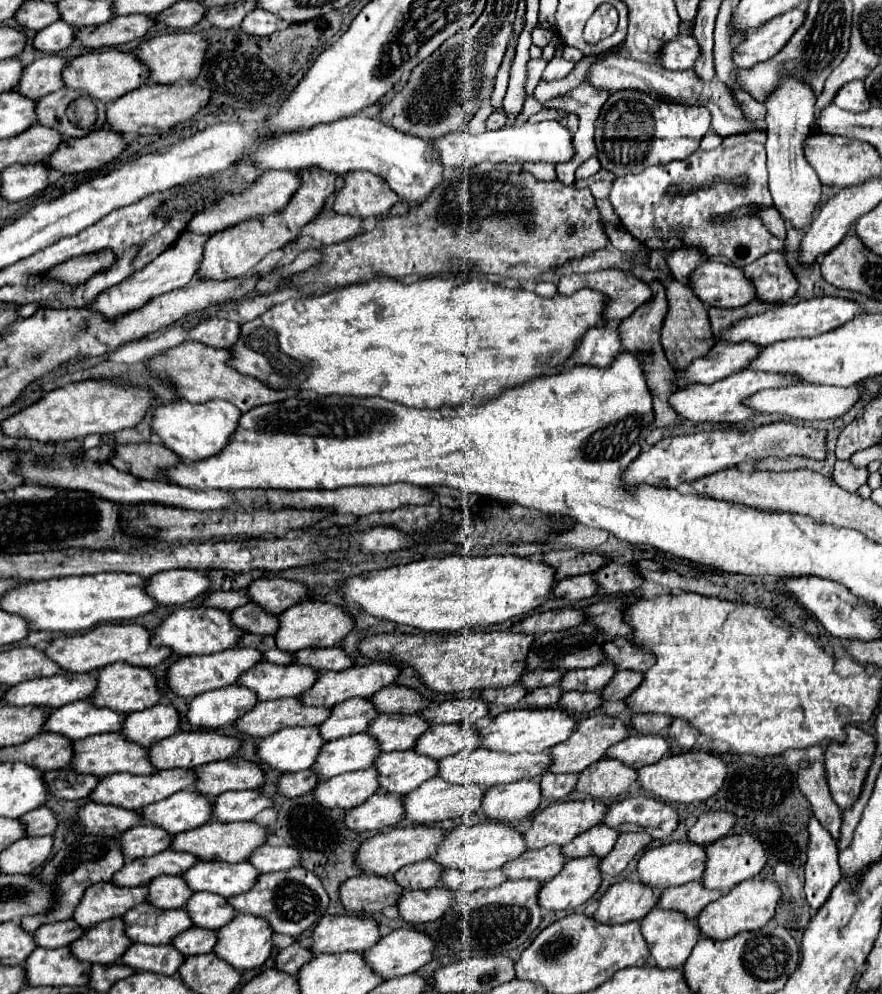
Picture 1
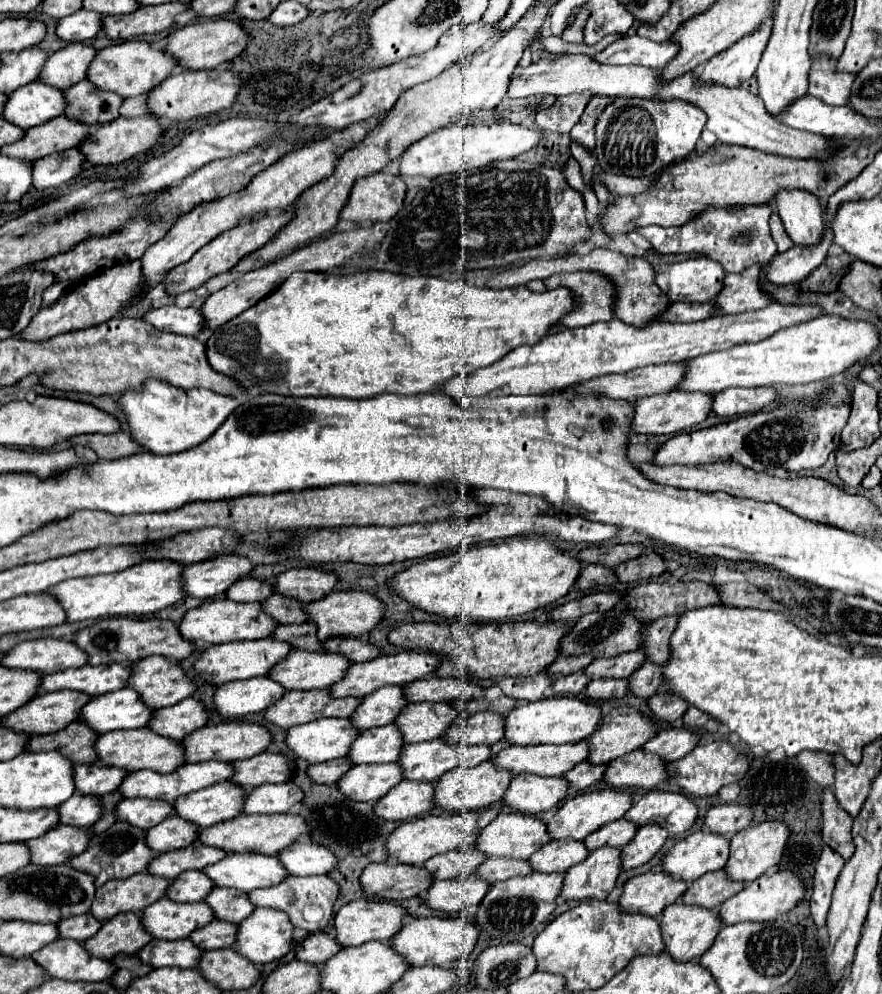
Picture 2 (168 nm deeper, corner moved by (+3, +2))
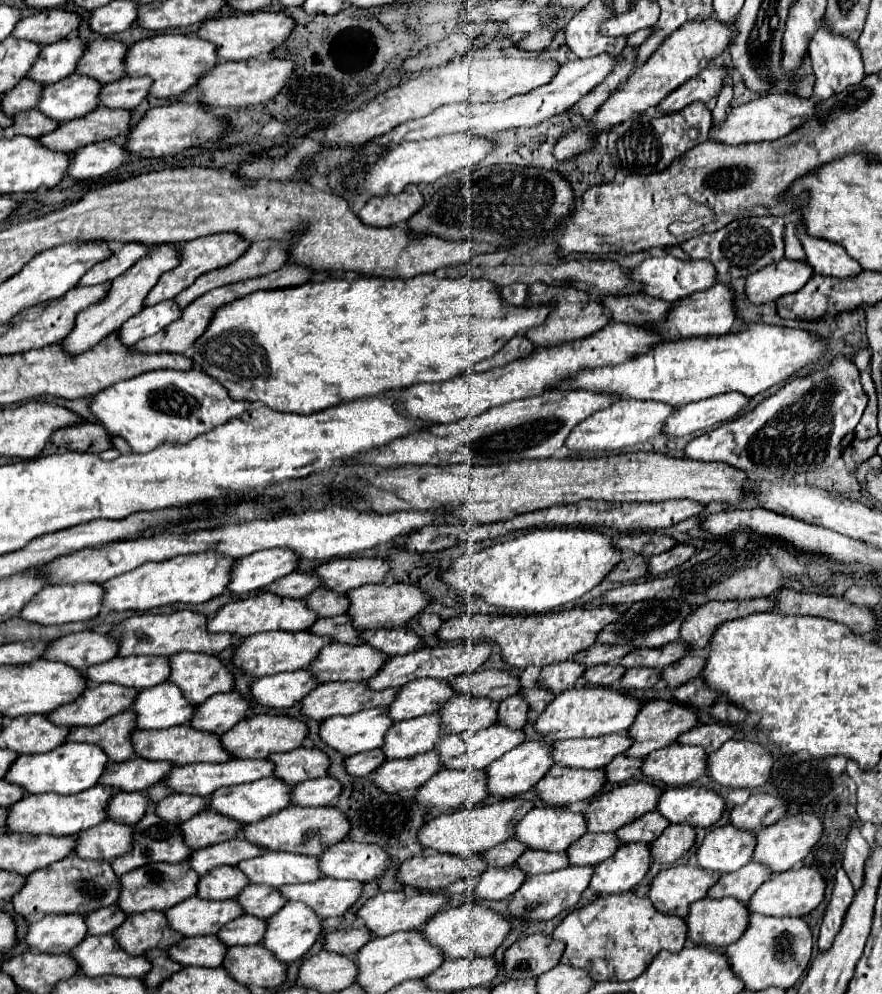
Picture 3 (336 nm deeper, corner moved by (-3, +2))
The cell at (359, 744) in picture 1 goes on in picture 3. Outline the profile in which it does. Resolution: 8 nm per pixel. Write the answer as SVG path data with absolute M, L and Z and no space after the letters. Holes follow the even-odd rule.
M432 713L394 723L394 727L386 733L382 749L388 759L414 757L418 753L432 751L442 737L442 721L436 713Z

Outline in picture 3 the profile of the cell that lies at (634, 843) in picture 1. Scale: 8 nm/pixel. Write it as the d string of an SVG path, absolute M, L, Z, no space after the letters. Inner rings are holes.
M670 825L654 843L654 863L674 863L680 859L696 841L696 829L692 825Z

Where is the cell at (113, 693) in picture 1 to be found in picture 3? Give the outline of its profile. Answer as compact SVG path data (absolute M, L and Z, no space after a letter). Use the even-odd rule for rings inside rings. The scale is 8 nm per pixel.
M176 653L174 657L170 657L170 667L172 667L172 675L168 681L176 683L186 699L190 699L190 703L200 705L204 703L208 697L216 695L216 693L226 693L234 689L234 673L216 657L216 655L204 655L204 653Z

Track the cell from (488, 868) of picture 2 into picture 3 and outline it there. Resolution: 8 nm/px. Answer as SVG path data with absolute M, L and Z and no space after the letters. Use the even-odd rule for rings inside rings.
M528 849L518 859L518 865L526 875L536 875L536 873L550 873L550 871L564 869L570 865L570 861L566 853L546 853L546 851Z

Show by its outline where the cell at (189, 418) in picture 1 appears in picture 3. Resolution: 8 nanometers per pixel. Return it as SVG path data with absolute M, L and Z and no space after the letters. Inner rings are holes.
M196 367L188 371L162 369L140 373L96 393L90 403L90 411L106 429L108 439L112 441L114 437L122 437L134 453L148 453L164 441L192 441L198 435L208 433L234 417L240 417L248 411L248 407L248 401L230 399L218 381Z

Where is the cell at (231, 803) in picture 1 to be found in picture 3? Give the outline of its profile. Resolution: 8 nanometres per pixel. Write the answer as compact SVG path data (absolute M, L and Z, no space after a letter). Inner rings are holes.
M322 777L322 779L310 779L294 785L292 801L300 807L320 807L330 805L342 791L342 783L334 777Z

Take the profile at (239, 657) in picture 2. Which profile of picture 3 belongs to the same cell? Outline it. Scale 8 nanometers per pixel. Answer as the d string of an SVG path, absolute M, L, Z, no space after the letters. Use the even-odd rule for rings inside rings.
M266 631L266 633L250 635L244 639L244 643L236 649L234 665L252 677L276 675L282 671L298 671L308 667L328 643L330 643L330 637L318 637L310 631L296 631L296 633Z

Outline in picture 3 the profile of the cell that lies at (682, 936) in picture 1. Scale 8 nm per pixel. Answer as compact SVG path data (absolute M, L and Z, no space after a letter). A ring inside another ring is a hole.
M704 897L690 907L688 939L696 945L726 947L746 931L750 923L750 911L746 903L740 903L734 897L710 899Z

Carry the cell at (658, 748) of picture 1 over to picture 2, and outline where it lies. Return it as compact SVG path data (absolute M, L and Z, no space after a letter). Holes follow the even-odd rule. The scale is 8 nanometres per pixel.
M664 729L658 731L650 741L646 741L640 749L646 753L654 753L662 757L662 761L676 761L690 753L698 745L698 735L688 729Z

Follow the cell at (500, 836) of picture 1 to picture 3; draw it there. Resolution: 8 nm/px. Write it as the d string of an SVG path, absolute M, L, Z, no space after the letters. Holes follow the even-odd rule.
M536 807L528 811L528 815L516 825L518 841L526 843L530 849L544 849L544 851L566 851L586 831L588 829L584 813L572 813L566 807Z

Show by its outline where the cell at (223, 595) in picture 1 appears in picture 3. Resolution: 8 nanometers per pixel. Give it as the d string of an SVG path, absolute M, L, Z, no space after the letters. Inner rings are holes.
M294 571L288 577L278 579L276 583L272 583L270 587L266 587L268 591L282 595L282 597L294 597L294 599L302 599L308 597L314 589L318 589L322 585L322 579L316 577L314 573L300 573Z

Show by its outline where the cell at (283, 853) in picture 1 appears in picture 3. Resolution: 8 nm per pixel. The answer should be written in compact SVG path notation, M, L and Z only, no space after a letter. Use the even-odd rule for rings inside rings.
M344 839L320 855L320 871L334 879L356 879L362 883L380 879L388 869L388 853L374 843Z

